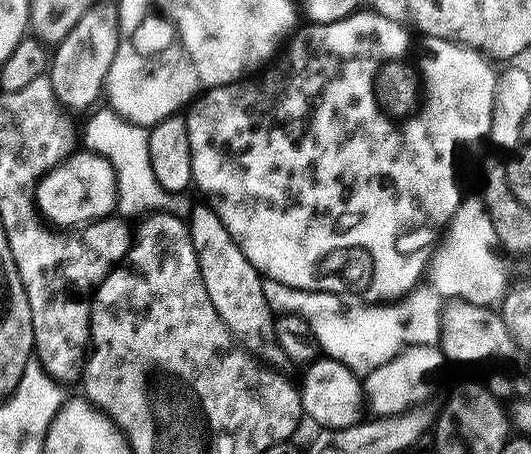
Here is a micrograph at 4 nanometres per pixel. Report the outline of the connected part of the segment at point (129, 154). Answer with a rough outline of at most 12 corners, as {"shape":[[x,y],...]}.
{"shape":[[94,109],[84,145],[116,170],[122,211],[155,202],[149,130]]}

